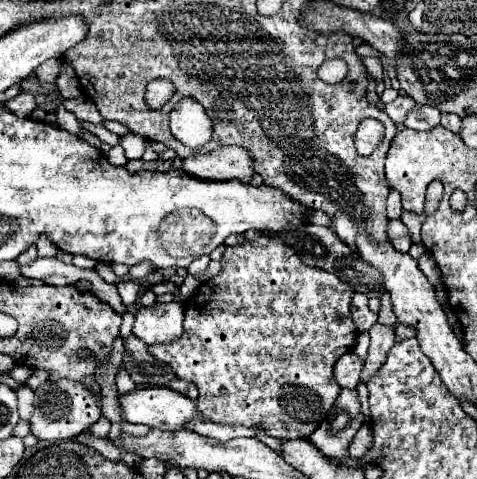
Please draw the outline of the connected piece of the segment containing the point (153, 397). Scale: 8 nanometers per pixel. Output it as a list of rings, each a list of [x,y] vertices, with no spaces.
[[[138,387],[130,393],[118,395],[118,401],[128,423],[164,427],[168,431],[172,431],[172,427],[184,427],[188,419],[200,415],[192,399],[166,387]]]

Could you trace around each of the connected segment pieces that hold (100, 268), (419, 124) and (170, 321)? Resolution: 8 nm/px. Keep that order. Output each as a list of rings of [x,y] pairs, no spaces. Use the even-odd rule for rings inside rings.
[[[98,262],[94,269],[100,275],[100,277],[110,284],[116,284],[117,276],[115,275],[112,267],[110,265],[105,265],[107,263]]]
[[[420,105],[406,115],[404,125],[410,129],[434,129],[440,125],[440,111],[430,105]]]
[[[154,303],[152,307],[140,307],[136,311],[136,323],[132,333],[144,343],[168,343],[180,335],[184,323],[182,303]]]

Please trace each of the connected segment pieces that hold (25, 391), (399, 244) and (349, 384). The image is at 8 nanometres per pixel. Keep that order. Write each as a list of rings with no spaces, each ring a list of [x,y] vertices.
[[[20,385],[18,389],[14,389],[16,395],[18,395],[18,413],[20,413],[20,419],[28,421],[30,415],[32,415],[32,399],[34,399],[34,393],[28,385]]]
[[[398,219],[398,221],[388,221],[386,225],[386,235],[392,243],[392,247],[400,253],[408,253],[410,245],[412,245],[412,237],[410,237],[410,231],[408,227]]]
[[[354,351],[348,355],[342,355],[334,367],[334,379],[340,387],[356,389],[360,383],[360,373],[364,367],[364,359],[360,359]]]

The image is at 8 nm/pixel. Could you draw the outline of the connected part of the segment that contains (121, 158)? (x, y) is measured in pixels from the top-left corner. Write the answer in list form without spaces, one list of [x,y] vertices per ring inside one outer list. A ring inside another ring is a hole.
[[[116,145],[116,147],[112,147],[110,151],[108,151],[108,155],[106,155],[106,159],[112,163],[112,165],[116,165],[116,167],[124,167],[126,165],[126,155],[124,155],[124,149],[120,147],[120,145]]]

